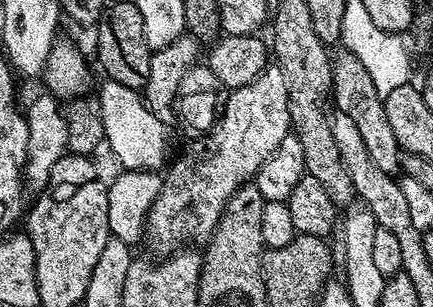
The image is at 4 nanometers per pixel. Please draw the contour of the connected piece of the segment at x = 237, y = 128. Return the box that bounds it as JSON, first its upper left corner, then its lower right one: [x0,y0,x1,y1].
[146,64,291,252]

